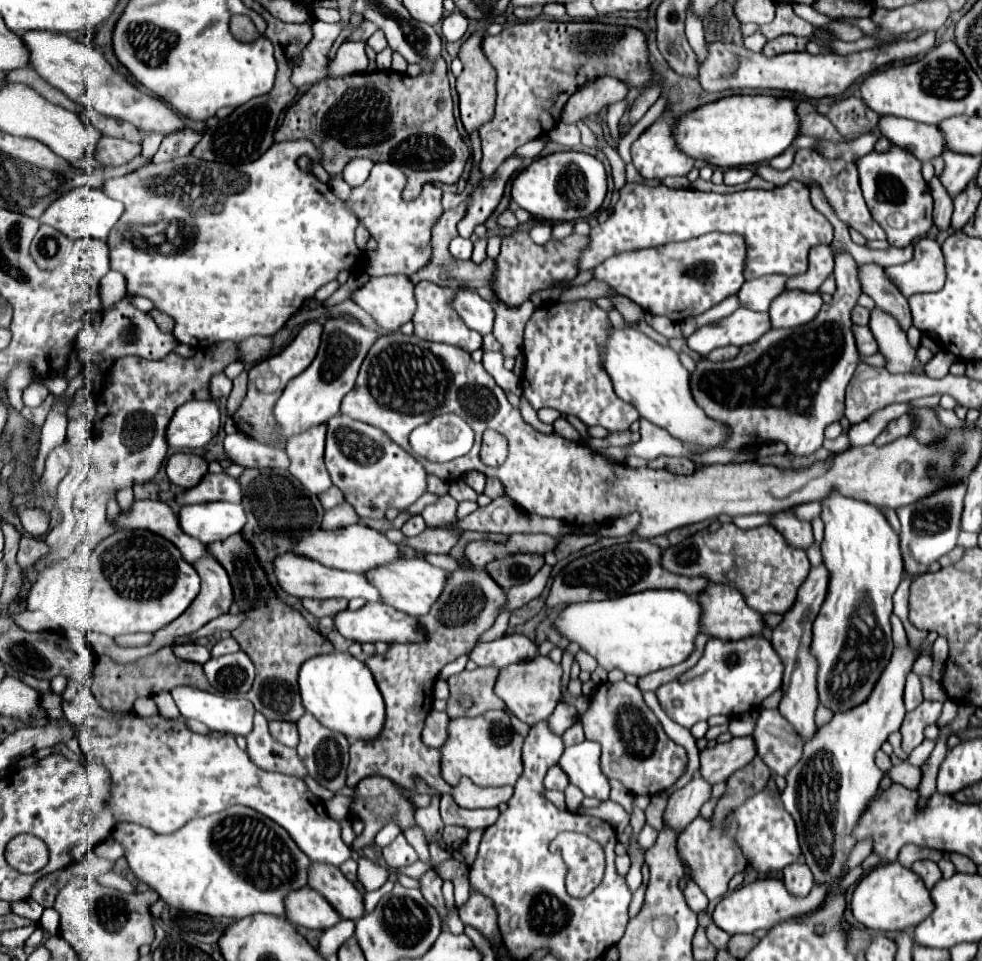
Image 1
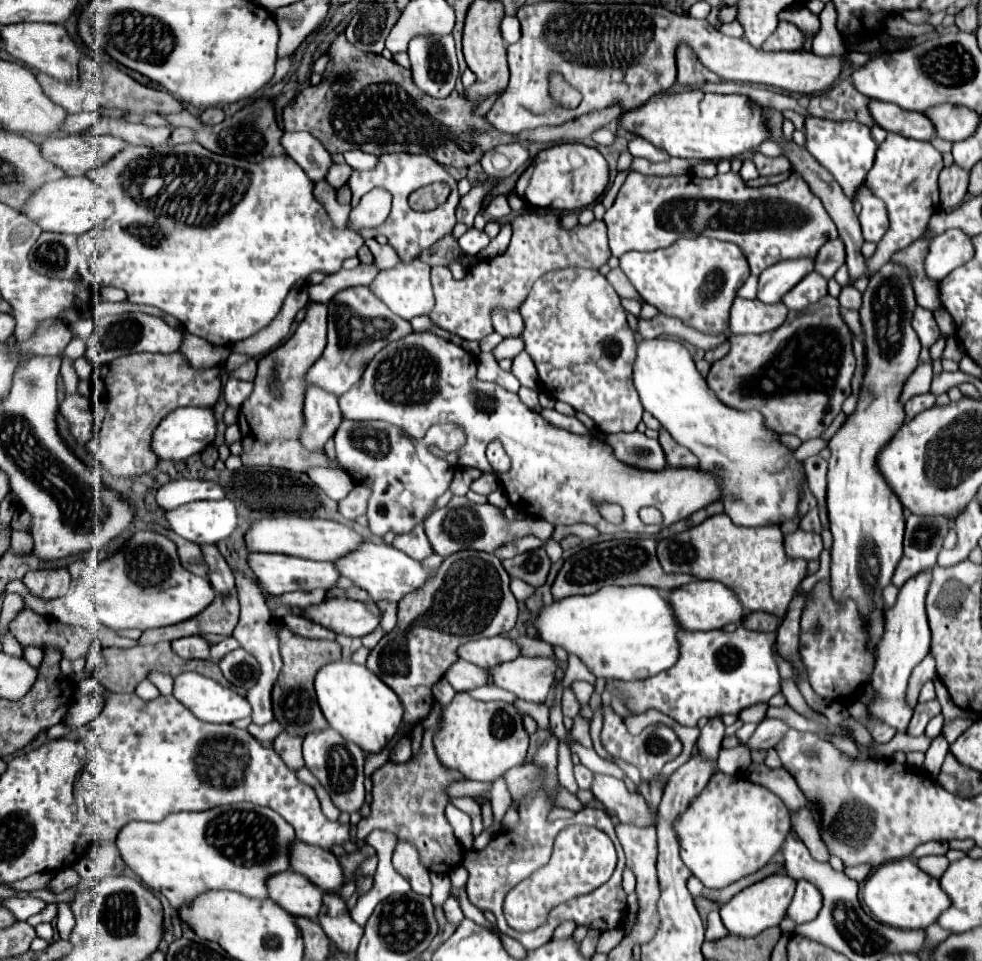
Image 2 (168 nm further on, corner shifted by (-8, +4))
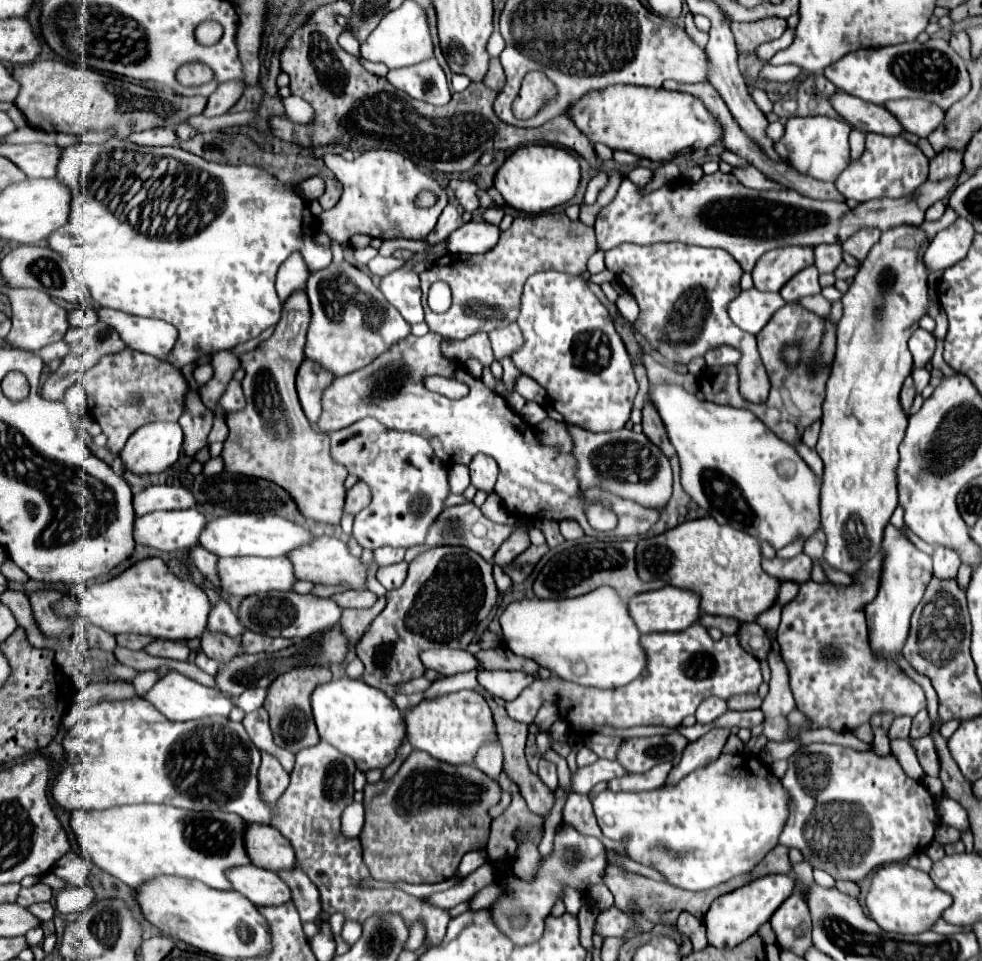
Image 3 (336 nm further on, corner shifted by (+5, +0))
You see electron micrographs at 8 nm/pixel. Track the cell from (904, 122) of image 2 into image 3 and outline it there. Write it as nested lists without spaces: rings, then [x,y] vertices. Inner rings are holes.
[[[836,93],[832,97],[832,105],[854,129],[860,129],[864,133],[896,137],[904,131],[900,121],[882,105],[872,105],[844,93]]]

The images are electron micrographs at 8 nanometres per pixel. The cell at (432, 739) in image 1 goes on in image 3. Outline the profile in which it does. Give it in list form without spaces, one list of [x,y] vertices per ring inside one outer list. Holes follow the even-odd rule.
[[[414,751],[392,779],[364,787],[366,823],[360,843],[374,879],[440,883],[454,875],[464,853],[488,841],[488,809],[500,799],[498,783],[474,765],[464,765],[462,773],[432,773],[438,765],[430,755]]]

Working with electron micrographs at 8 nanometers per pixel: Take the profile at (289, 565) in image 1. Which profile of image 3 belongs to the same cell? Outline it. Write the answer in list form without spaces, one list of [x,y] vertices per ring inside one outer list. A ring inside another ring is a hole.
[[[224,557],[218,559],[218,573],[224,589],[238,597],[292,591],[298,581],[294,565],[286,557]]]

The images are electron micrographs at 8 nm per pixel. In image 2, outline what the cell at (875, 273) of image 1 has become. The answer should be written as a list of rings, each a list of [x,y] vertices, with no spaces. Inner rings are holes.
[[[917,307],[917,309],[915,309],[913,329],[915,329],[915,333],[919,335],[921,345],[927,347],[927,349],[941,337],[941,331],[939,331],[935,319],[933,319],[933,313],[931,313],[931,311],[925,311],[923,307]]]

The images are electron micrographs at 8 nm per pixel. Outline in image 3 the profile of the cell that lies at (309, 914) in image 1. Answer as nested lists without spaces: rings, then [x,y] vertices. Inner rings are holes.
[[[244,865],[228,871],[234,891],[248,897],[258,907],[278,907],[292,901],[290,887],[272,871]]]

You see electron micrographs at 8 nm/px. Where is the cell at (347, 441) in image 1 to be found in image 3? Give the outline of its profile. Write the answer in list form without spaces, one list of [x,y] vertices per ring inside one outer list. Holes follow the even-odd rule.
[[[368,417],[368,419],[356,421],[350,427],[330,433],[330,453],[336,463],[344,465],[350,475],[356,475],[372,491],[370,505],[354,517],[352,537],[358,541],[358,545],[366,549],[378,549],[382,545],[408,549],[424,541],[428,525],[432,523],[432,517],[438,517],[440,509],[444,507],[444,499],[448,497],[448,471],[440,463],[440,459],[436,459],[434,449],[428,439],[416,433],[402,433],[402,431],[386,429],[380,421]]]

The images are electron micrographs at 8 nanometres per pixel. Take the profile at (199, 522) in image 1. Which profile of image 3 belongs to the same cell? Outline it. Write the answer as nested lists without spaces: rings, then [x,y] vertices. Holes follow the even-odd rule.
[[[196,509],[154,511],[136,519],[134,541],[160,551],[190,549],[198,545],[208,519]]]

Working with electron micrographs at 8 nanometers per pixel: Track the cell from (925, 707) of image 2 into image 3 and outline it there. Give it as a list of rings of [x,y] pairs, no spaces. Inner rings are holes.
[[[896,717],[890,727],[890,739],[896,739],[896,737],[906,739],[910,725],[912,725],[912,717]]]

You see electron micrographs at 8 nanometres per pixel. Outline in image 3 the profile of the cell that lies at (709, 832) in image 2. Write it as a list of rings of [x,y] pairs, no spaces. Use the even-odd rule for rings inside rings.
[[[740,753],[722,755],[716,763],[692,771],[672,787],[664,785],[642,793],[614,793],[604,789],[594,795],[592,805],[604,837],[612,841],[626,841],[628,853],[632,853],[634,861],[654,867],[668,879],[670,885],[688,891],[712,889],[736,875],[750,873],[754,865],[778,845],[784,821],[788,819],[788,793],[784,793],[780,779],[776,779],[764,763],[758,767],[756,759],[752,771],[750,757]]]

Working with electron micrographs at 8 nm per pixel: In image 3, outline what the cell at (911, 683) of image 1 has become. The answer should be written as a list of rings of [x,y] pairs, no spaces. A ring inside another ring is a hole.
[[[878,553],[854,575],[852,587],[840,587],[832,583],[806,581],[800,585],[796,599],[784,605],[782,621],[778,627],[778,643],[782,649],[782,659],[790,673],[790,689],[796,699],[796,707],[812,721],[812,727],[830,727],[834,731],[852,731],[854,727],[868,723],[870,715],[876,711],[892,711],[896,717],[910,715],[926,709],[926,697],[920,685],[912,681],[902,669],[892,669],[884,661],[872,657],[868,645],[868,627],[864,619],[864,605],[876,597],[880,587],[884,553]]]

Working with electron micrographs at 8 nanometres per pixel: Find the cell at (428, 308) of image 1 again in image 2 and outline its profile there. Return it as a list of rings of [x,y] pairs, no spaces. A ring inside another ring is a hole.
[[[519,213],[513,219],[513,237],[503,255],[477,259],[477,263],[469,265],[469,271],[461,281],[455,281],[447,267],[431,269],[437,305],[429,317],[441,329],[459,335],[465,341],[481,341],[485,335],[493,333],[493,309],[503,307],[517,311],[541,273],[563,267],[599,269],[607,263],[609,257],[611,253],[607,245],[607,229],[599,219],[591,221],[589,225],[575,225],[573,229],[565,229],[557,213]]]

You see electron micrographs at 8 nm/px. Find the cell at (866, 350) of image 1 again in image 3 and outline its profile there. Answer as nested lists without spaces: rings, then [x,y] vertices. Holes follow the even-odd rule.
[[[816,295],[816,297],[806,297],[800,305],[804,305],[808,311],[820,315],[820,317],[828,317],[830,315],[830,303],[824,301],[822,295]]]

